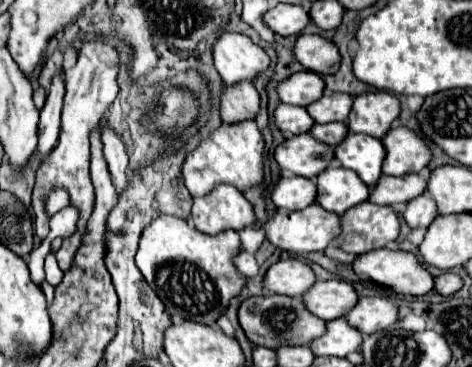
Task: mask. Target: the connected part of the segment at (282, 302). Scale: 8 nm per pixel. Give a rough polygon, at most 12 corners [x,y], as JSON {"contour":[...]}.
{"contour":[[252,296],[238,310],[252,344],[308,346],[326,330],[302,302]]}

